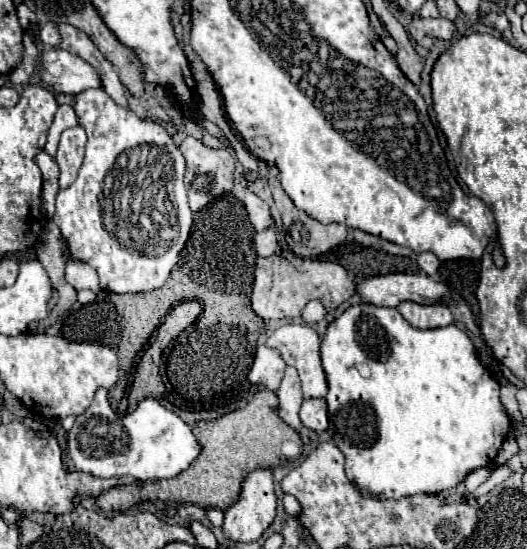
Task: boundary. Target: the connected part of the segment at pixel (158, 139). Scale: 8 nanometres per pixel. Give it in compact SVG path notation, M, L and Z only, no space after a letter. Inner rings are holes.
M86 89L78 95L74 95L74 105L72 105L76 117L78 117L78 123L80 127L84 127L86 135L88 135L88 143L86 143L86 155L84 155L84 161L82 161L82 167L78 171L78 177L76 181L63 193L58 192L55 204L55 214L52 221L60 227L60 233L62 237L66 239L66 245L68 245L68 251L70 251L70 257L72 259L78 259L78 261L84 261L88 263L90 267L94 267L98 271L98 277L100 277L100 285L104 291L112 291L112 293L140 293L140 291L152 291L152 289L158 289L158 285L164 285L164 281L168 279L168 271L172 271L172 267L178 263L178 255L188 239L188 229L182 229L184 223L192 223L194 219L194 213L192 209L188 207L188 193L186 193L186 187L184 187L184 167L186 167L186 161L180 153L180 147L174 143L174 139L170 137L170 133L156 121L148 121L148 119L138 119L130 109L118 109L118 105L114 105L114 101L110 101L110 97L106 97L106 93L102 89ZM118 169L120 173L126 173L124 179L108 179L108 173Z

